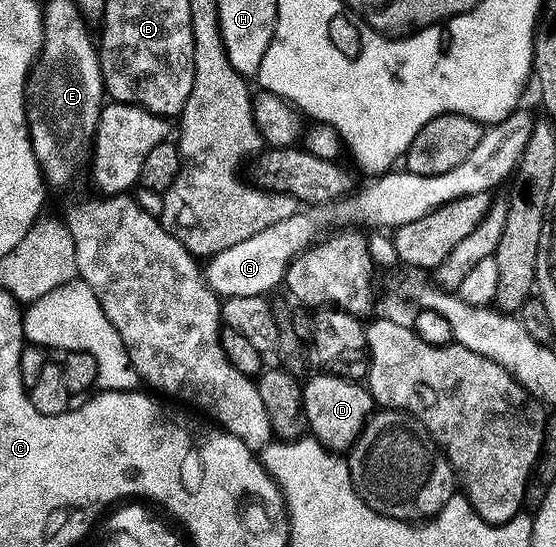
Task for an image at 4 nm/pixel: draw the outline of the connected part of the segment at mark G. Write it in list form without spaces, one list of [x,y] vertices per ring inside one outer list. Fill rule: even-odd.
[[[521,106],[505,121],[488,127],[468,160],[451,172],[442,173],[441,176],[425,177],[410,174],[406,170],[394,171],[382,175],[361,194],[356,193],[339,205],[315,206],[296,211],[288,220],[281,220],[252,240],[229,248],[227,252],[219,253],[210,259],[207,264],[209,268],[206,267],[205,270],[205,281],[223,300],[244,296],[266,297],[278,284],[280,287],[286,279],[288,268],[299,255],[310,249],[312,244],[327,232],[325,231],[327,228],[334,229],[333,226],[339,221],[349,224],[351,220],[359,220],[373,226],[389,226],[389,229],[395,230],[413,220],[424,219],[437,208],[464,199],[465,196],[492,193],[506,179],[508,181],[518,169],[520,158],[524,155],[529,139],[535,131],[536,121],[536,115],[533,116],[526,106]]]

